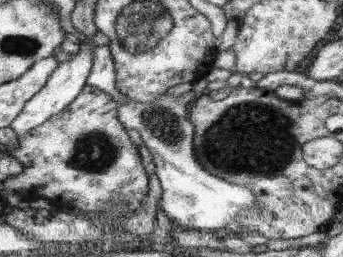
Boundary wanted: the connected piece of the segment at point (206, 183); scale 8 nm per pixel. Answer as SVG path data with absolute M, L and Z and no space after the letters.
M193 89L179 96L166 93L150 102L136 102L128 97L118 107L118 120L129 130L137 130L143 144L152 152L155 174L163 190L158 206L179 230L212 232L250 208L256 208L256 194L246 186L231 183L208 172L197 158L194 148L196 127L190 122L188 108L201 93Z

